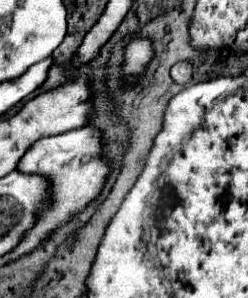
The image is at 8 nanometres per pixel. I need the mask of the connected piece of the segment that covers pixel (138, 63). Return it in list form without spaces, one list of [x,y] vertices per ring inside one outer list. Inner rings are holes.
[[[133,39],[125,49],[125,71],[139,73],[141,69],[145,69],[145,65],[151,61],[151,57],[153,57],[151,41]]]

